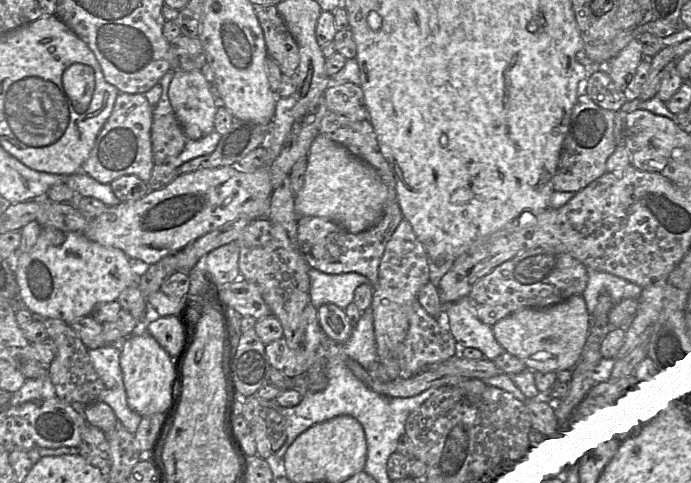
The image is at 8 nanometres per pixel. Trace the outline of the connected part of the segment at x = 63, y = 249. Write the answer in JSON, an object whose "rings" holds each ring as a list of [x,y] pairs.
{"rings":[[[42,228],[36,244],[27,252],[20,252],[16,262],[14,275],[19,299],[32,314],[70,324],[77,318],[91,315],[97,304],[117,300],[128,286],[137,283],[139,287],[139,278],[122,250],[91,241],[80,232],[65,232],[65,240],[55,244],[55,230]]]}

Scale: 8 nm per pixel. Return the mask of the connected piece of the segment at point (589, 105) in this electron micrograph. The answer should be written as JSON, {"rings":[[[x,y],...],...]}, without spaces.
{"rings":[[[579,93],[553,178],[554,191],[578,192],[607,172],[606,162],[618,146],[614,137],[615,113],[598,106],[587,93]]]}

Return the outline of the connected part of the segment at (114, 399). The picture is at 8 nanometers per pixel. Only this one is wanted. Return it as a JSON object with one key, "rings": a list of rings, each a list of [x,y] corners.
{"rings":[[[109,344],[89,350],[91,362],[104,383],[104,389],[99,394],[98,400],[107,403],[123,426],[134,434],[142,416],[132,410],[127,403],[120,367],[120,354],[118,344]]]}

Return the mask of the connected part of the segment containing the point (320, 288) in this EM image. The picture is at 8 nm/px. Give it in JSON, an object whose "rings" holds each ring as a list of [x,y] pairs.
{"rings":[[[310,267],[308,275],[310,302],[315,308],[323,304],[335,304],[345,310],[354,302],[355,289],[362,284],[369,284],[367,277],[356,272],[327,274]]]}

